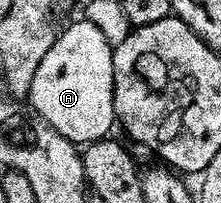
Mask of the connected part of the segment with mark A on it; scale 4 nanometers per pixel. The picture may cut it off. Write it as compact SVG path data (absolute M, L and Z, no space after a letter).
M79 19L69 29L61 28L50 51L42 55L38 71L34 71L26 98L31 112L71 141L105 140L116 121L112 50L106 36L90 21Z

